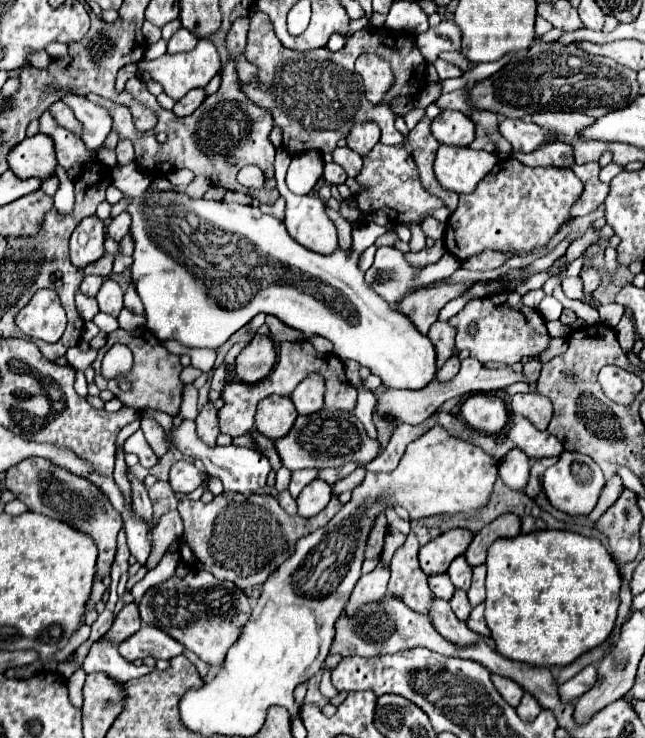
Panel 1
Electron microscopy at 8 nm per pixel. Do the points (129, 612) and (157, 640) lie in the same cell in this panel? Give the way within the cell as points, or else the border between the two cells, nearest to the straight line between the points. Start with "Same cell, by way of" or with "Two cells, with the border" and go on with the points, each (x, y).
Two cells, with the border (117, 647), (120, 644), (123, 644), (124, 640), (128, 640), (130, 636), (133, 636), (136, 632), (138, 632), (142, 624)

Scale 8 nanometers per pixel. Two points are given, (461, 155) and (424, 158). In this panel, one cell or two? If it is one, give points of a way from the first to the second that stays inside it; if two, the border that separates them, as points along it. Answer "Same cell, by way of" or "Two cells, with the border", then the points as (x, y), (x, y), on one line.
Two cells, with the border (441, 145), (438, 148), (433, 163), (436, 180), (442, 188), (451, 190), (459, 195)

